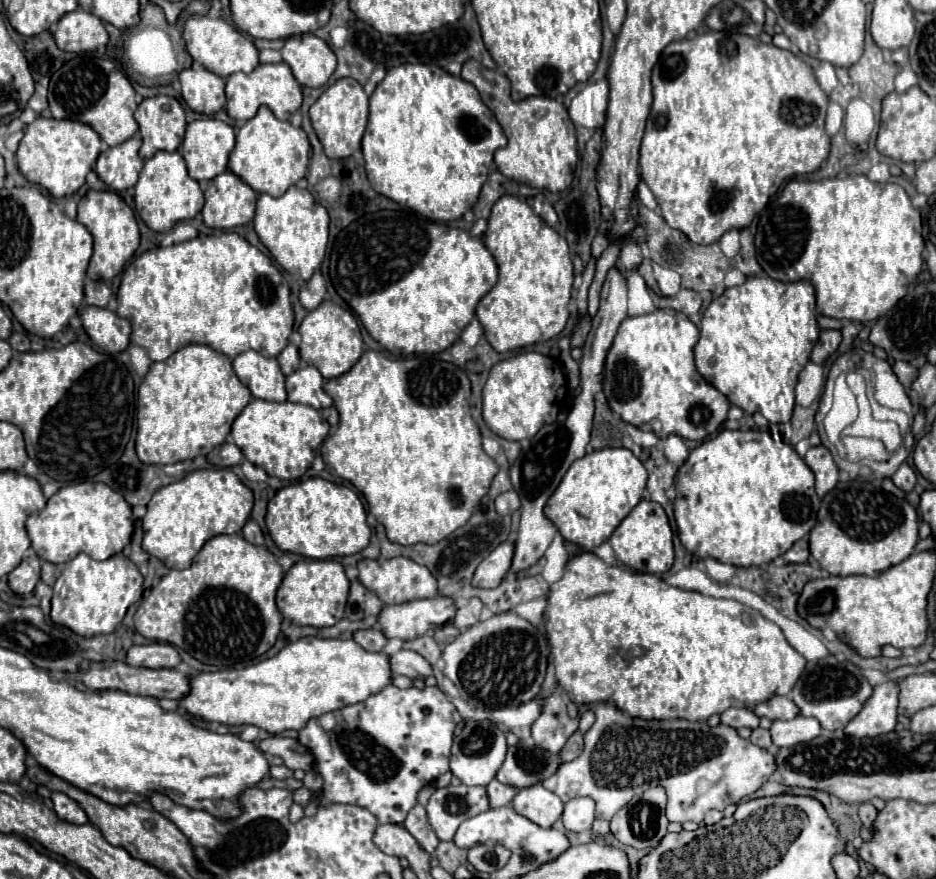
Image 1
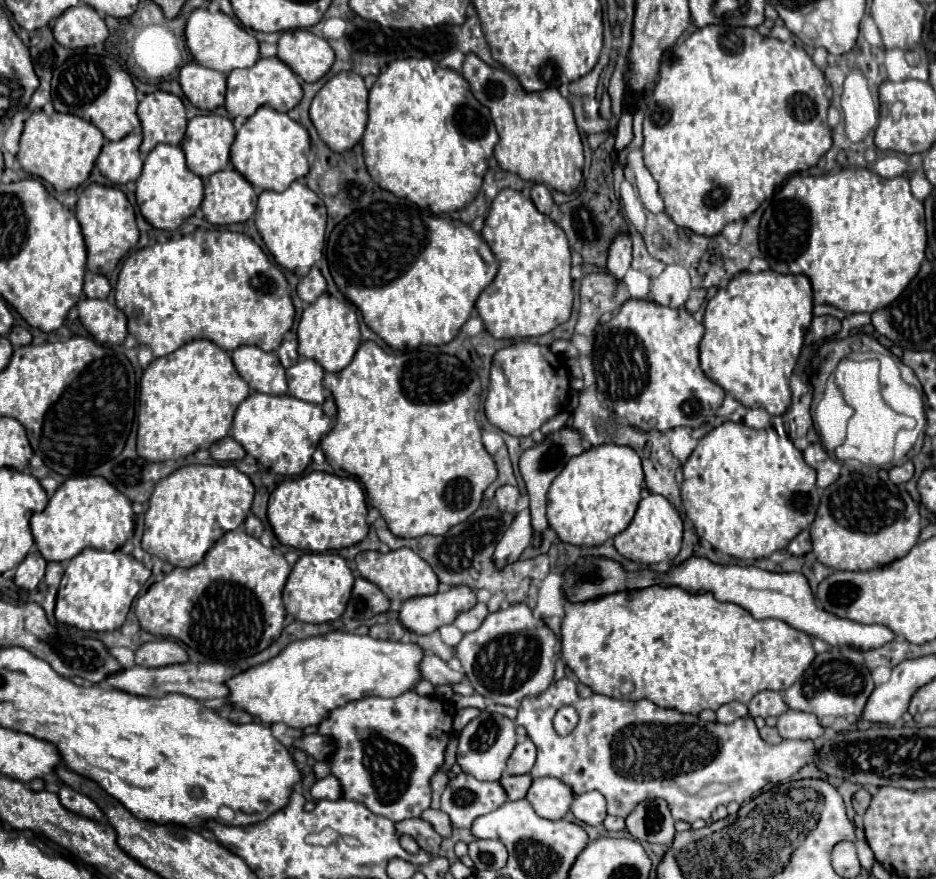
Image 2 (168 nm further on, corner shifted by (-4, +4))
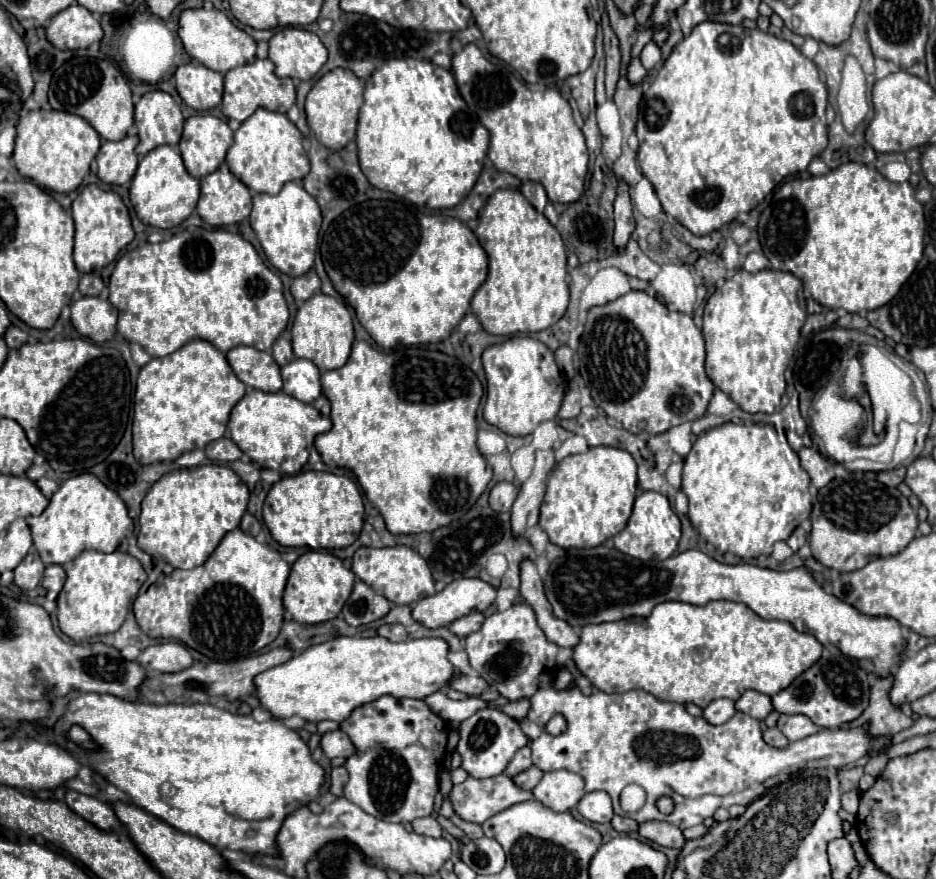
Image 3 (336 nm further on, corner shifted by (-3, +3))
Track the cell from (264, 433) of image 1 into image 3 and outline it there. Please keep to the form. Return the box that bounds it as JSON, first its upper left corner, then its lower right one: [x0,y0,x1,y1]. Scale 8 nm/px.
[228,390,330,474]

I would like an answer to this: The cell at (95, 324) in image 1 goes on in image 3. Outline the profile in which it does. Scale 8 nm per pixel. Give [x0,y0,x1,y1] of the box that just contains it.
[72,296,116,344]

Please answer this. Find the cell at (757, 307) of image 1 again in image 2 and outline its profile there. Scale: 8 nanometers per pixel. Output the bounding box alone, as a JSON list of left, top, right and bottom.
[699,271,813,415]

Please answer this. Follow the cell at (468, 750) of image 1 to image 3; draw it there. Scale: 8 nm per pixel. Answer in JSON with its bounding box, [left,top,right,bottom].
[456,708,530,778]

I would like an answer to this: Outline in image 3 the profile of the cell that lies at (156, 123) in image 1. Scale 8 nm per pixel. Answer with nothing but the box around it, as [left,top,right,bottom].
[134,90,184,156]

